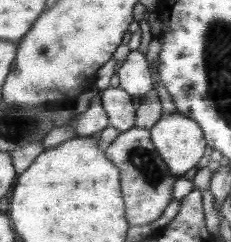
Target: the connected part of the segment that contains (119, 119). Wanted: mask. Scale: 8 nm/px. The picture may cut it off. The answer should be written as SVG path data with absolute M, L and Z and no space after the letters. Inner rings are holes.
M120 86L102 91L104 107L110 116L110 124L120 132L135 127L136 109L132 105L132 96Z

